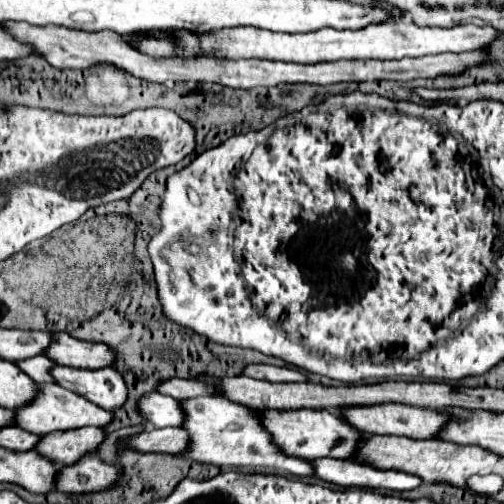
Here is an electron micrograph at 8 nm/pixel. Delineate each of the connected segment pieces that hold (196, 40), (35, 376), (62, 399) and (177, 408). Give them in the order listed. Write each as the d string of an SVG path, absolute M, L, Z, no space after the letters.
M411 19L401 21L389 21L381 25L369 25L365 29L319 29L311 33L271 33L255 27L235 27L235 29L221 29L211 31L205 35L189 33L189 31L177 31L177 43L169 43L167 39L147 39L137 37L131 45L139 51L153 55L153 57L221 57L221 59L269 59L269 61L287 61L287 63L321 63L321 61L339 61L339 59L403 59L403 57L423 57L423 55L435 55L435 53L465 53L465 51L479 51L487 49L495 39L501 37L499 31L493 27L475 27L475 25L457 25L457 27L419 27Z
M35 355L29 359L15 361L23 373L27 373L35 383L55 383L51 377L51 367L55 367L55 361L47 355Z
M39 385L41 391L35 397L35 401L31 401L29 407L23 407L19 411L15 411L17 415L17 423L19 427L23 427L25 431L31 431L35 435L49 435L55 431L69 431L69 429L79 429L79 427L107 427L113 421L113 411L105 411L99 405L87 401L81 395L71 393L69 389L63 389L59 385Z
M151 393L139 401L139 411L153 427L181 427L185 423L185 411L181 401L169 395Z

